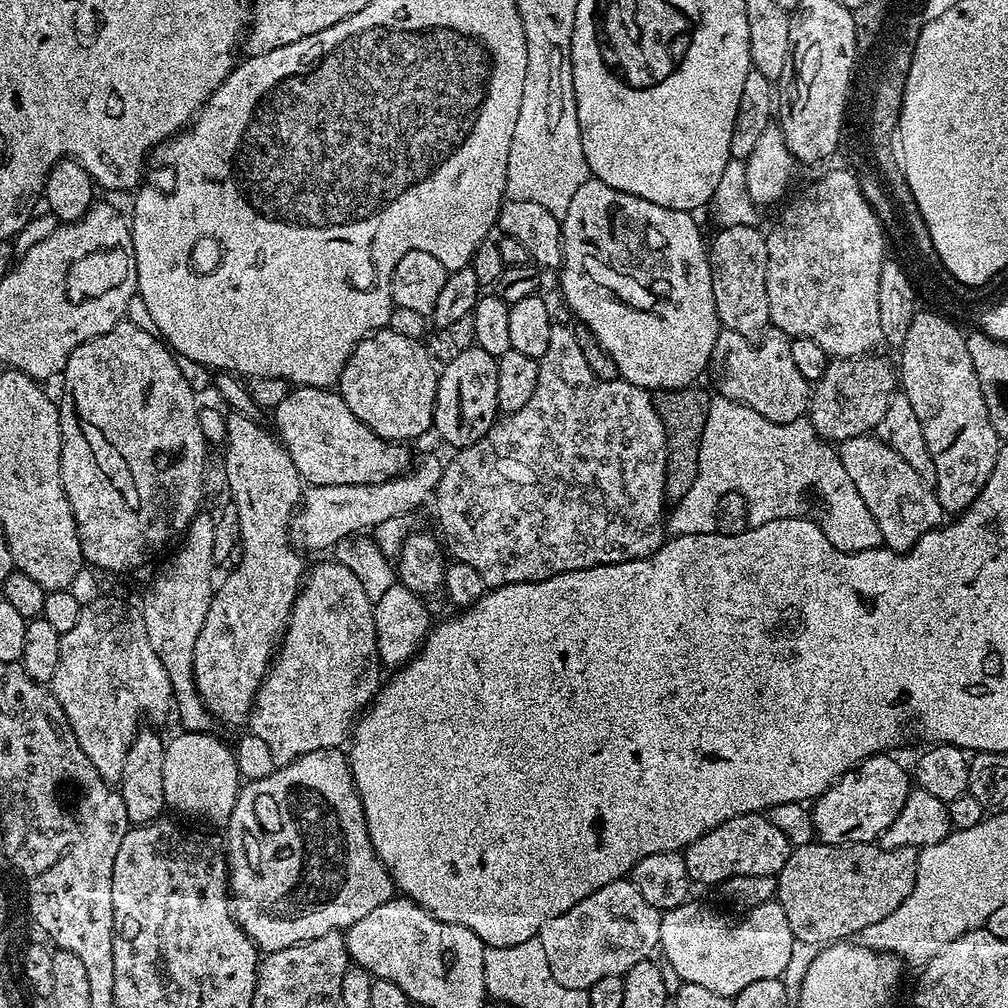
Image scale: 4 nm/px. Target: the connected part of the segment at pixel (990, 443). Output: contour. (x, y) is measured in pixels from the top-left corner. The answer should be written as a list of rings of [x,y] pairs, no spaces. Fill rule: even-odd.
[[[924,315],[912,324],[911,335],[900,343],[898,352],[898,384],[903,396],[910,398],[910,406],[918,417],[918,426],[922,426],[922,438],[926,438],[926,450],[930,450],[930,458],[934,462],[934,489],[938,502],[945,513],[959,514],[976,501],[978,494],[982,494],[986,478],[990,478],[990,470],[994,470],[994,462],[998,462],[1002,443],[1002,437],[990,422],[978,374],[974,374],[968,340],[961,340],[943,320]]]

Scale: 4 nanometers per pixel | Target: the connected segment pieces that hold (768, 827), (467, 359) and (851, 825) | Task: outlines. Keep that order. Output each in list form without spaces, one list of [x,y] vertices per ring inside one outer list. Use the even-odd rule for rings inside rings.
[[[751,812],[722,822],[714,830],[699,836],[693,844],[683,849],[688,879],[693,885],[713,884],[719,886],[735,876],[777,877],[786,866],[793,846],[782,830],[768,820],[767,815]]]
[[[475,346],[461,348],[436,377],[436,401],[432,422],[437,432],[452,450],[459,450],[478,442],[498,419],[497,357]]]
[[[881,754],[879,756],[871,756],[865,760],[861,760],[851,772],[847,772],[841,780],[837,780],[835,784],[830,785],[827,790],[820,796],[817,796],[814,803],[811,805],[810,811],[812,814],[812,822],[816,831],[815,839],[821,844],[870,844],[879,841],[880,836],[886,830],[886,826],[890,826],[890,822],[894,822],[894,818],[898,818],[899,811],[902,806],[906,806],[906,798],[910,791],[910,772],[903,768],[898,761],[895,760],[895,755]]]

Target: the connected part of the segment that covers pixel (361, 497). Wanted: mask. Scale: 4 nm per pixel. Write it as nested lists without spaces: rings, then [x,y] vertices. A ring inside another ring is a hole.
[[[424,456],[415,461],[407,472],[400,476],[390,478],[386,482],[377,484],[347,484],[346,486],[318,486],[317,484],[305,487],[302,492],[302,507],[292,518],[290,536],[301,549],[309,548],[312,552],[320,552],[323,548],[332,550],[339,540],[354,537],[357,534],[375,530],[380,523],[390,518],[407,516],[414,513],[415,508],[420,508],[424,503],[433,499],[436,487],[444,473],[444,464],[436,461],[432,456]]]

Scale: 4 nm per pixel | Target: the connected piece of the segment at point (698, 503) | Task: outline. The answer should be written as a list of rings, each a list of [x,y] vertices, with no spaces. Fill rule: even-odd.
[[[716,394],[708,401],[708,417],[698,454],[698,478],[694,478],[694,486],[686,490],[683,498],[671,505],[666,516],[667,531],[672,536],[715,532],[716,507],[720,498],[728,492],[739,492],[742,498],[746,498],[749,528],[791,516],[804,516],[808,508],[808,492],[813,492],[820,499],[818,523],[835,548],[843,552],[861,552],[879,548],[884,543],[878,522],[874,522],[874,514],[866,510],[862,494],[858,494],[854,482],[850,482],[850,474],[842,470],[839,451],[829,441],[820,438],[811,419],[801,418],[794,422],[775,424],[770,422],[770,418],[762,418],[758,410],[750,410],[750,406]]]

